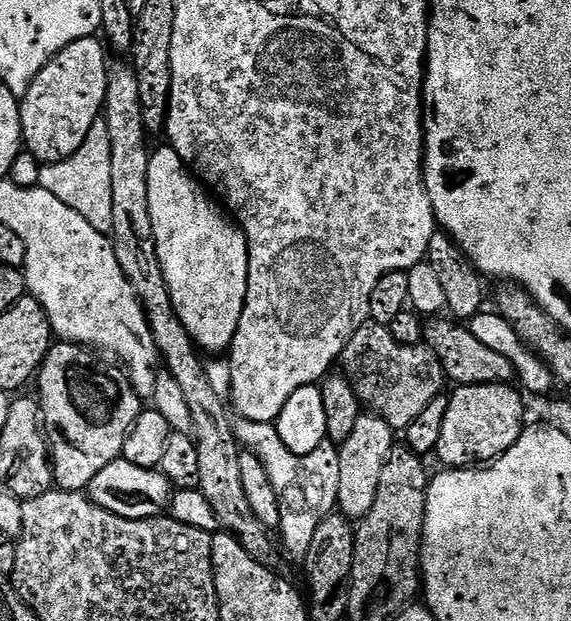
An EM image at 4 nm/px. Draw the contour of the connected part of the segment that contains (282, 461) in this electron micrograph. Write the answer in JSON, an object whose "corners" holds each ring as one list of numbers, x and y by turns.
{"corners":[[242,416,232,420,232,430,236,441,247,452,256,454,263,463,263,469,279,496,281,544,290,551,303,555,310,547,314,532,322,519,335,512,338,493,338,463,340,462,337,446,326,441,309,455,296,456,285,447,277,433,275,424,254,423]]}

